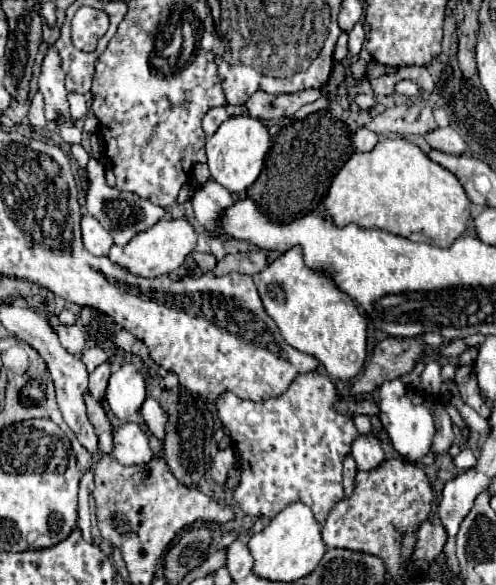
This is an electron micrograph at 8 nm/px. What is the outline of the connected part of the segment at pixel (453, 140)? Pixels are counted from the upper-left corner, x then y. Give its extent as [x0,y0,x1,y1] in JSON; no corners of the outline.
[427,127,467,155]

